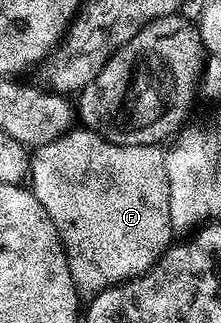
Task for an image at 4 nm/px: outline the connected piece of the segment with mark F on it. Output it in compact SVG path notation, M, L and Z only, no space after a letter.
M84 126L70 127L64 135L41 145L32 153L31 190L35 198L43 202L43 210L51 214L51 222L55 222L55 230L65 247L71 278L78 293L96 294L146 272L174 243L175 229L171 222L165 154L166 149L155 144L112 144L100 132L90 132Z

